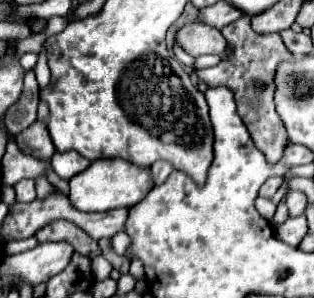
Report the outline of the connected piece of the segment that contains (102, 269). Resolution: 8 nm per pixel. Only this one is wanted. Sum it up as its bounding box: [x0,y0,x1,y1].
[91,255,112,282]

